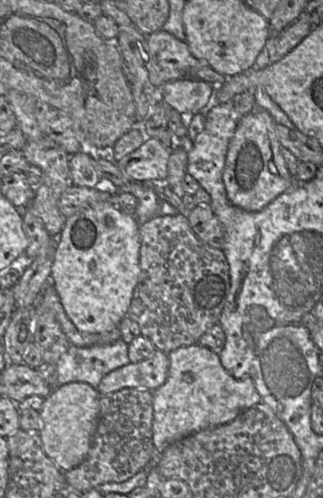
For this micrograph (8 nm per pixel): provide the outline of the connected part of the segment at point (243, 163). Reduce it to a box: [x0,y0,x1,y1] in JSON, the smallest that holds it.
[222,105,303,212]

